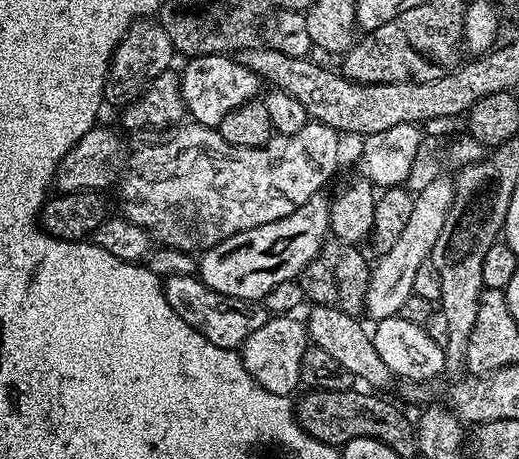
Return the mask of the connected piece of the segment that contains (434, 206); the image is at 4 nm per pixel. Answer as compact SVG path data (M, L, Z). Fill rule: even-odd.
M445 176L435 177L423 190L416 193L413 210L405 222L404 231L389 248L389 252L380 255L372 267L363 305L364 311L367 310L372 321L396 317L405 300L414 293L417 269L430 259L433 245L441 234L441 227L445 224L445 216L454 195L454 181Z

